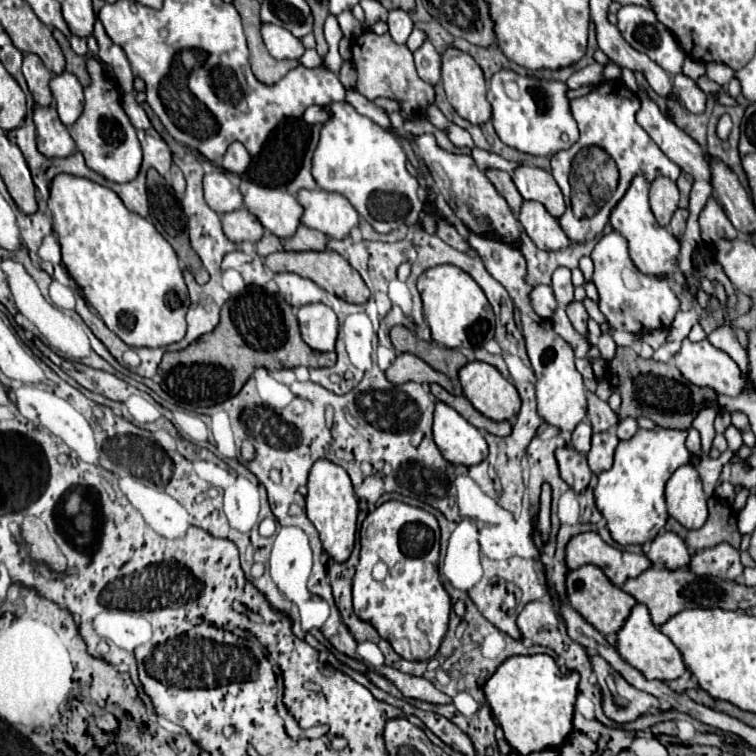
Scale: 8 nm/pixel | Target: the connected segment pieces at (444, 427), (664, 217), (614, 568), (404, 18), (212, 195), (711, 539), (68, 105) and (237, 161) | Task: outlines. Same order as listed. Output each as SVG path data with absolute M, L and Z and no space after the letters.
M438 401L434 411L434 441L452 465L476 465L488 457L488 445L480 429L468 423L456 409Z
M666 177L654 179L652 187L650 187L650 207L652 207L656 221L662 227L668 227L674 211L678 209L678 187L676 187L676 183L666 179Z
M580 533L572 537L566 547L566 563L570 569L578 569L582 565L596 565L618 587L622 587L626 579L638 577L652 567L646 555L612 547L602 541L598 533Z
M394 9L388 15L388 27L390 27L390 35L392 35L392 39L396 43L406 43L408 35L414 29L414 23L412 23L412 19L410 19L410 15L406 11Z
M216 169L204 175L204 197L210 209L224 215L242 207L242 193L226 177L224 169Z
M710 497L708 511L710 511L710 515L704 523L704 531L702 531L702 527L696 531L684 531L684 527L672 517L666 521L664 529L680 535L686 541L686 545L690 547L690 551L714 547L714 545L724 543L724 541L738 549L740 547L740 533L736 529L734 509L726 501L720 501L718 497Z
M68 71L54 75L50 81L50 89L58 103L58 115L62 123L70 127L82 115L82 107L84 107L84 95L78 77Z
M234 141L228 149L226 149L226 153L224 153L224 159L222 159L222 167L226 169L226 171L230 171L230 173L244 173L246 169L248 169L248 165L250 165L250 155L248 155L248 151L246 151L246 147L242 145L242 143L238 143L238 141Z

